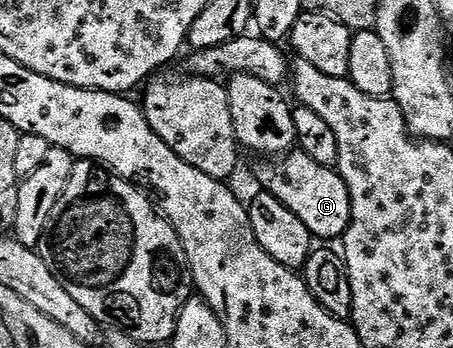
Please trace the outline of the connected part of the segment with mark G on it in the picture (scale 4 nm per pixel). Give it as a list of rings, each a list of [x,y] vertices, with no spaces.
[[[299,150],[291,153],[286,163],[288,163],[288,180],[272,165],[275,163],[261,163],[264,165],[257,170],[256,176],[268,187],[265,188],[267,195],[278,198],[278,202],[282,202],[286,210],[294,213],[302,222],[302,226],[306,226],[306,230],[310,230],[317,241],[339,241],[352,222],[350,190],[339,171],[314,162],[314,158]]]

